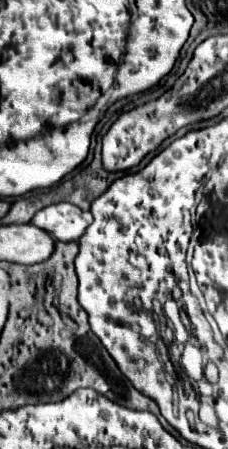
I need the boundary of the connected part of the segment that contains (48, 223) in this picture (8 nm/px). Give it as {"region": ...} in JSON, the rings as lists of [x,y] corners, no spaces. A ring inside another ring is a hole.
{"region":[[[57,202],[39,210],[33,216],[31,224],[45,228],[49,234],[55,236],[55,240],[61,240],[61,242],[79,240],[85,228],[89,226],[87,220],[83,218],[81,208],[69,202]]]}

